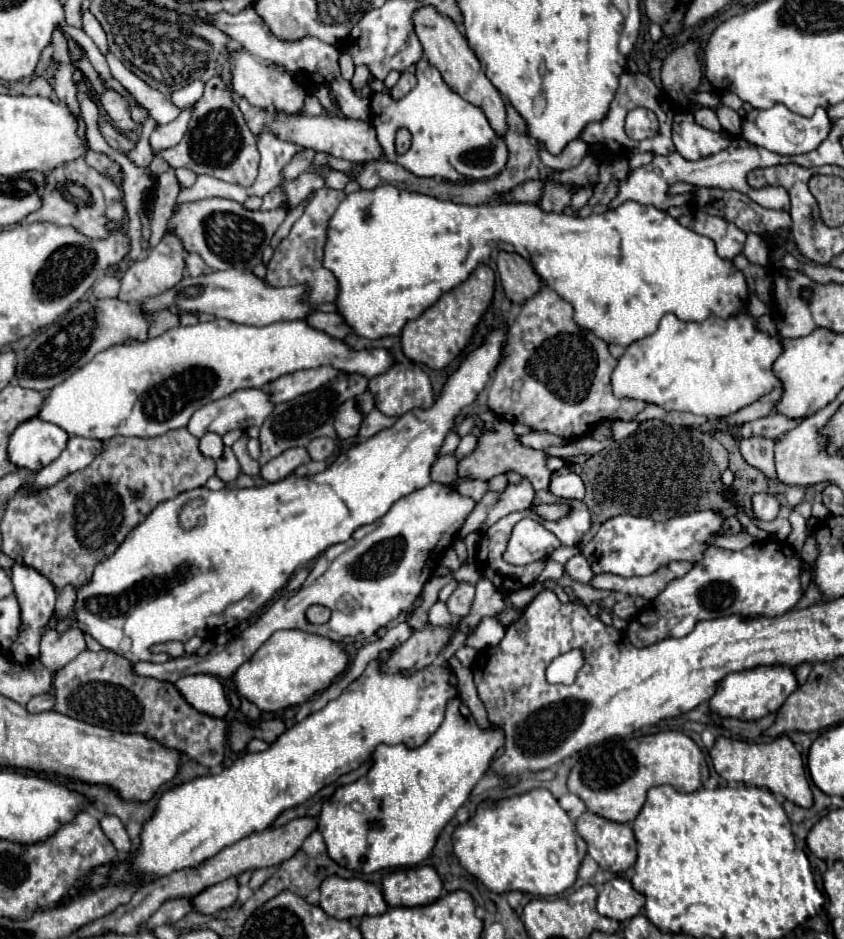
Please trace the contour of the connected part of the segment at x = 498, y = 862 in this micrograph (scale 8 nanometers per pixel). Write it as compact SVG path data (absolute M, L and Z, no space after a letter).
M537 788L513 800L503 800L497 808L479 808L469 822L457 826L453 832L453 848L461 866L491 892L501 894L519 890L533 896L555 896L571 888L577 880L579 864L587 854L587 844L577 834L575 824L559 806L555 796L545 788Z

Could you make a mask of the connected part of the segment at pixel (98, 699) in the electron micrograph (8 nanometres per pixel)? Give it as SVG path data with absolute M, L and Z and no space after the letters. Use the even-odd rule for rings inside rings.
M113 650L81 652L75 660L55 672L55 712L67 714L87 724L103 726L117 732L137 732L159 740L167 748L185 752L199 764L219 770L225 752L227 724L223 718L197 712L171 682L137 676L133 662ZM83 684L83 696L81 696Z

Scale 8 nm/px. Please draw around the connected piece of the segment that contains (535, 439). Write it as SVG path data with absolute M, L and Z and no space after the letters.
M529 432L529 434L517 436L517 438L519 438L519 444L523 444L527 448L535 448L535 450L541 450L541 448L547 448L547 446L567 444L567 440L553 436L553 434L545 434L545 432Z

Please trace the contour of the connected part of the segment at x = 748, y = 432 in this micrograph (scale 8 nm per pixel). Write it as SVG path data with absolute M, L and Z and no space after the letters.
M769 414L767 418L759 418L753 422L747 422L741 426L741 434L743 438L751 438L751 436L767 436L771 440L777 440L783 432L795 428L801 420L791 420L791 418L783 418L781 414Z

